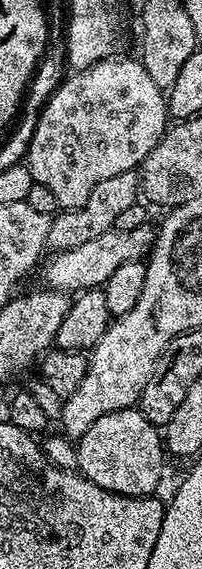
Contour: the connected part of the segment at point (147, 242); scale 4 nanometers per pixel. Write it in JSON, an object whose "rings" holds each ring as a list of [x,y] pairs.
{"rings":[[[150,224],[137,227],[133,231],[121,231],[113,228],[97,235],[97,239],[89,239],[89,243],[81,243],[81,247],[60,249],[47,261],[43,269],[42,284],[48,289],[62,289],[64,291],[82,291],[98,289],[121,267],[121,263],[129,263],[146,258],[151,252],[155,240],[156,230]]]}

